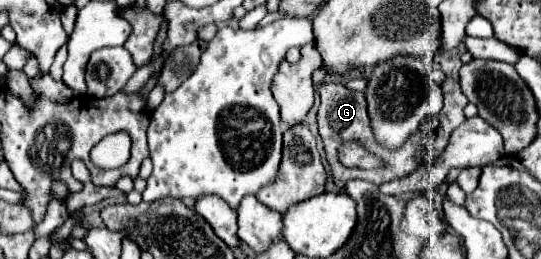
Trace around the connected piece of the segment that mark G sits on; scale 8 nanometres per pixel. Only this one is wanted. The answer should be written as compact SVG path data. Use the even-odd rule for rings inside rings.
M321 83L319 85L319 97L321 97L321 105L319 105L319 111L317 111L317 123L319 123L319 135L323 139L323 145L325 145L325 153L327 153L327 161L331 165L331 173L333 173L333 181L335 185L343 187L349 179L365 179L365 181L371 181L375 185L379 183L385 183L385 181L391 181L403 173L409 173L409 171L399 171L401 167L409 167L409 159L407 163L401 161L401 153L395 149L395 151L389 151L385 149L383 145L377 143L377 139L373 137L373 131L371 131L371 121L369 121L369 113L367 113L367 101L365 101L365 93L361 91L349 91L345 85L341 83ZM353 137L359 137L361 143L365 147L369 147L375 155L379 155L387 167L383 169L371 169L371 171L363 171L363 169L347 169L339 157L337 157L337 147L347 141L347 139L353 139Z

